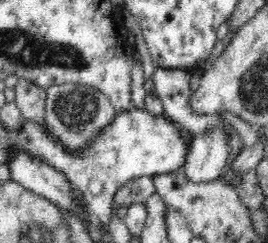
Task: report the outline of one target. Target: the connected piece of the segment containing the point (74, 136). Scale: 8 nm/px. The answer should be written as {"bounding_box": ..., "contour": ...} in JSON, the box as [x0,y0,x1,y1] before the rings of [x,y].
{"bounding_box":[45,81,117,152],"contour":[[[67,81],[51,85],[46,90],[45,122],[48,129],[67,147],[68,151],[79,152],[89,146],[89,140],[109,126],[117,118],[117,111],[109,99],[95,87],[79,82]]]}

